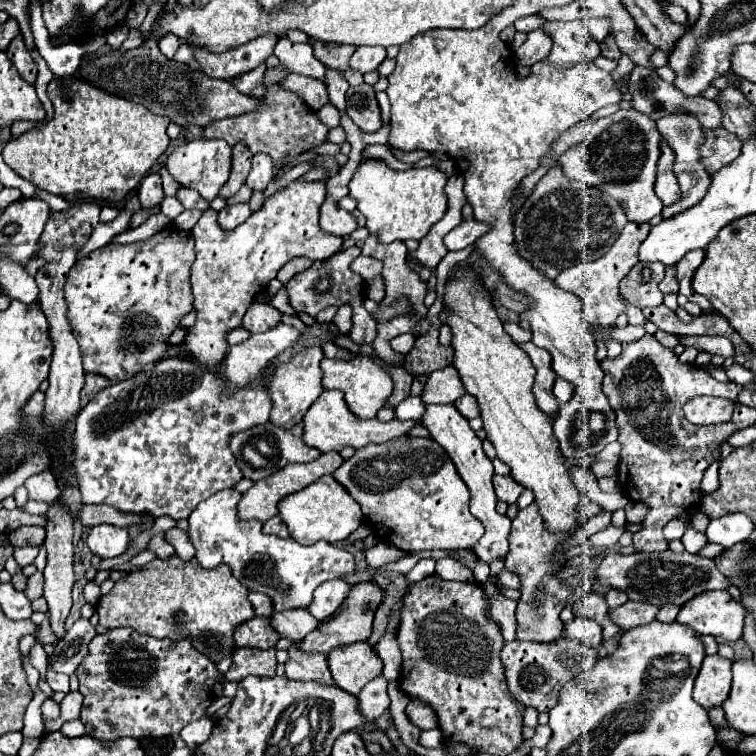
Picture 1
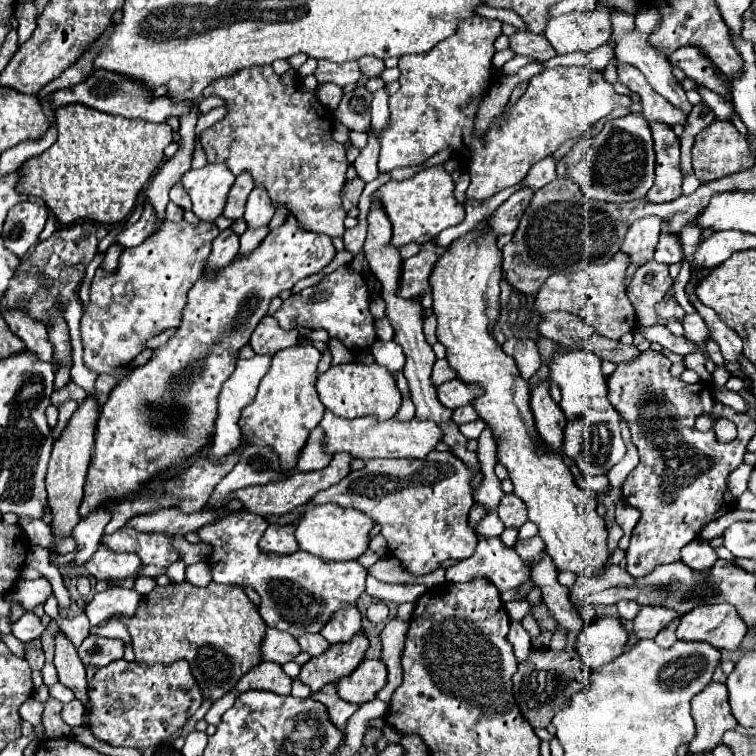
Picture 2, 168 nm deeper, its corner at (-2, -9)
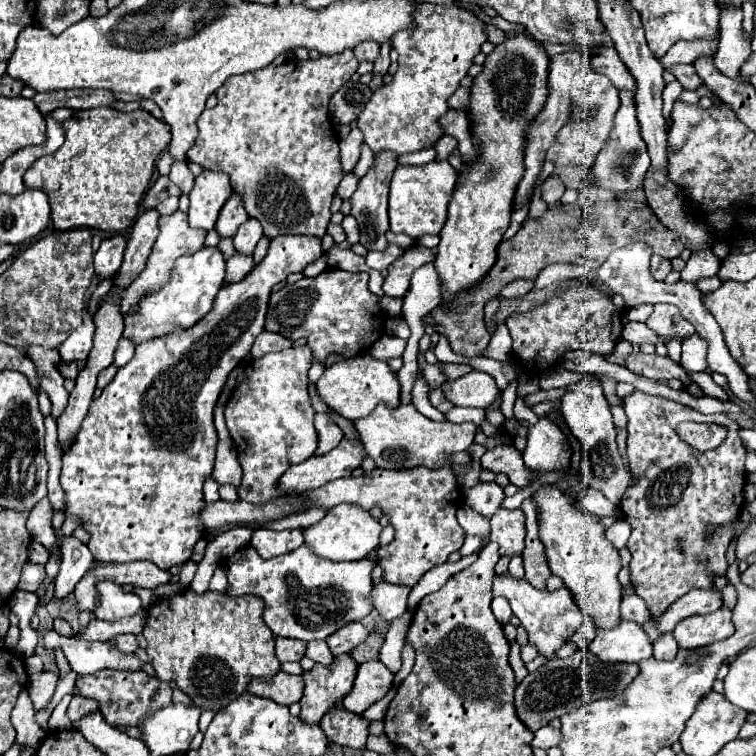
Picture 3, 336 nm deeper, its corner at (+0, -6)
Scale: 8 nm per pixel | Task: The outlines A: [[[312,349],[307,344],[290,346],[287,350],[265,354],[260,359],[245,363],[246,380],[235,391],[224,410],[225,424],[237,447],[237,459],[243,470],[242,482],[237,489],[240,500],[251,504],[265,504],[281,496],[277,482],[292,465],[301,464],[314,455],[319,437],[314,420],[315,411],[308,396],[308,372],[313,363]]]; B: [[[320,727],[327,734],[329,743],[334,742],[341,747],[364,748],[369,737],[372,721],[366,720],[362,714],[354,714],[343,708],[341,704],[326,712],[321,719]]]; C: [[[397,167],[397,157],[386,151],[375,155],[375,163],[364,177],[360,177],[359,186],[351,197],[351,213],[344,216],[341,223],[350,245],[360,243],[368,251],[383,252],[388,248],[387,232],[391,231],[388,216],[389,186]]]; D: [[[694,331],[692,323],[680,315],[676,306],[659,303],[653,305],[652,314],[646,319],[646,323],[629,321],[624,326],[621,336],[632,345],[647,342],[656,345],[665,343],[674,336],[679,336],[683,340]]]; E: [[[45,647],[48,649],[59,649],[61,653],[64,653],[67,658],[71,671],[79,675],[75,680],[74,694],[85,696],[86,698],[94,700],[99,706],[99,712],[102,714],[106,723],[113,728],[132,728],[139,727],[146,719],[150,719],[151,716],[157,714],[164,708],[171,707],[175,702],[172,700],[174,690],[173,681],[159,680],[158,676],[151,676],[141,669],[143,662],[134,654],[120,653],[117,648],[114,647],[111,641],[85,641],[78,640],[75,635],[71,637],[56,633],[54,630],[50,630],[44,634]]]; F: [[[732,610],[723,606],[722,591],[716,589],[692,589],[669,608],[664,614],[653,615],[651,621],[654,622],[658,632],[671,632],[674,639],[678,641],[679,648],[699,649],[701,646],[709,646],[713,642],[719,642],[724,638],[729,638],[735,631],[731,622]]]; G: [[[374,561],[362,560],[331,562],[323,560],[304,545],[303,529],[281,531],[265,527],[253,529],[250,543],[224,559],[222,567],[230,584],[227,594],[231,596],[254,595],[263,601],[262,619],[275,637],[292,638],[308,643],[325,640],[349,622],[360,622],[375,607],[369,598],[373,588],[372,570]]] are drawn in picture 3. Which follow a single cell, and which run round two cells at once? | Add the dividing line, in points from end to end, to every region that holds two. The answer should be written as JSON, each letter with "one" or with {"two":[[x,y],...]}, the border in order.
{"A":"one","B":"one","C":{"two":[[351,213],[358,224],[359,242]]},"D":{"two":[[644,323],[655,331],[666,340]]},"E":{"two":[[141,669],[130,670],[104,667],[94,673],[79,676]]},"F":{"two":[[722,605],[709,613],[685,617],[673,628],[673,632]]},"G":{"two":[[249,544],[264,558],[288,553],[296,547],[303,545]]}}

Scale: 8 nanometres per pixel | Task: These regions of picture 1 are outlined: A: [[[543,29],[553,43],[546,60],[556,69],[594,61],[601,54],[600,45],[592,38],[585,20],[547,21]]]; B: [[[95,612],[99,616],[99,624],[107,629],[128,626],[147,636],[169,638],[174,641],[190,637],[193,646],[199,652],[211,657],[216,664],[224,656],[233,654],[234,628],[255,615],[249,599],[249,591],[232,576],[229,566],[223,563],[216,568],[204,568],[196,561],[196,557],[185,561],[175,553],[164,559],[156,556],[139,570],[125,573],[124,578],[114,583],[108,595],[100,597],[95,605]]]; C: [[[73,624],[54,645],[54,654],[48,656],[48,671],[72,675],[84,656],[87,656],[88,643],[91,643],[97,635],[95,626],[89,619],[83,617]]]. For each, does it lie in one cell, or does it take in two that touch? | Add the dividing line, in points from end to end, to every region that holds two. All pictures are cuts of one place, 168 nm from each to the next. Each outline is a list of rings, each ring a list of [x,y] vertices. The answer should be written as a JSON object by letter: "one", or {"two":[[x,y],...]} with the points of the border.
{"A":"one","B":"one","C":"one"}

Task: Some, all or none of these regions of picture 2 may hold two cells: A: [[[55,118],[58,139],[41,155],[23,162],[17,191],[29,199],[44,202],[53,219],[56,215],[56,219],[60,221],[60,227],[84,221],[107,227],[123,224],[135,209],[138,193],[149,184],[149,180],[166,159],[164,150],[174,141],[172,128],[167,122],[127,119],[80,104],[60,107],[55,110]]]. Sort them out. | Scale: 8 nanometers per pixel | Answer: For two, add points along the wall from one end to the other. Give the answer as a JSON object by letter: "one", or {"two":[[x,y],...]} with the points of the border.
{"A":"one"}

